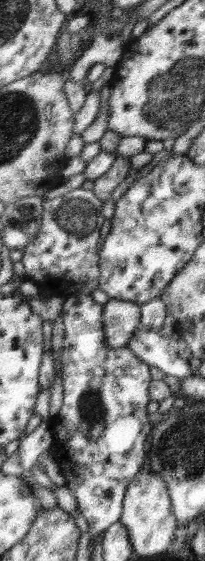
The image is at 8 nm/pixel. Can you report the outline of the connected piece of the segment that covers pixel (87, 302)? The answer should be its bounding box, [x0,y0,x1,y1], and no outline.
[53,294,155,545]

